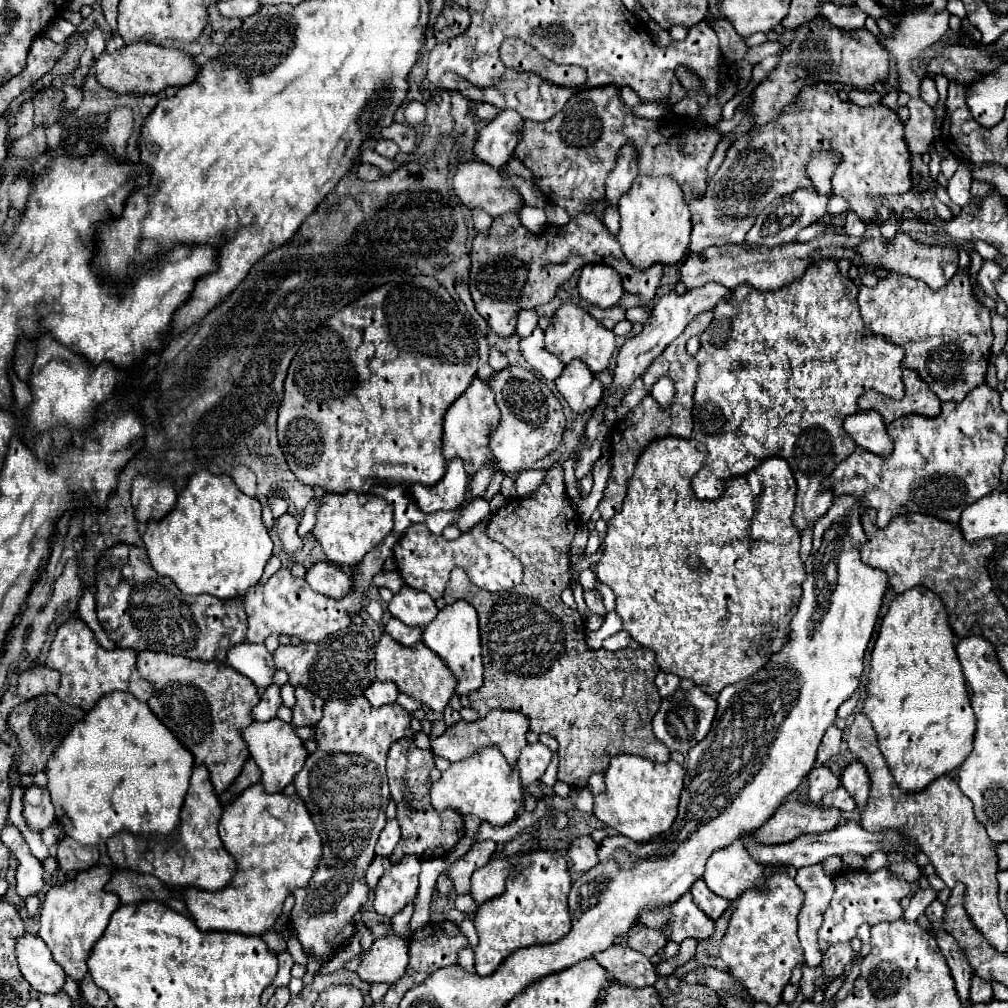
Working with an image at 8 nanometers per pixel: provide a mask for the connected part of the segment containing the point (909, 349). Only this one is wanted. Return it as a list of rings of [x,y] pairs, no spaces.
[[[957,272],[957,276],[943,288],[931,290],[925,282],[899,276],[899,274],[887,274],[879,280],[875,288],[861,286],[859,288],[859,306],[861,306],[861,318],[867,326],[867,330],[875,336],[883,336],[887,342],[901,346],[905,350],[905,358],[901,362],[903,368],[915,370],[919,378],[933,390],[941,402],[961,400],[971,388],[977,388],[985,382],[985,374],[989,368],[989,348],[993,344],[993,332],[991,332],[991,314],[985,306],[977,304],[971,296],[971,284],[967,272]]]

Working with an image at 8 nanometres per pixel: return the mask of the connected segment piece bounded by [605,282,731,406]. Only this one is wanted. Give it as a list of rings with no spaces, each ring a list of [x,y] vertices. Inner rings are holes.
[[[711,282],[711,284],[705,284],[701,288],[695,288],[695,290],[687,290],[685,294],[675,294],[675,292],[669,292],[665,296],[659,298],[659,302],[655,304],[653,308],[653,316],[645,322],[641,334],[633,336],[633,338],[627,338],[625,344],[621,346],[619,354],[617,354],[617,368],[613,372],[613,386],[617,388],[615,394],[605,394],[605,402],[607,406],[617,406],[621,402],[621,396],[623,396],[623,390],[639,376],[643,376],[643,372],[649,368],[651,360],[655,360],[667,346],[669,342],[673,342],[685,328],[687,324],[701,312],[707,312],[707,310],[713,310],[717,306],[717,302],[721,300],[727,300],[727,296],[731,296],[731,290],[725,288],[725,286],[719,286],[717,282]]]

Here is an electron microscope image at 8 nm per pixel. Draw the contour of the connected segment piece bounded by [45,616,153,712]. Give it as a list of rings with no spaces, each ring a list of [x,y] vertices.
[[[71,616],[63,626],[59,626],[53,642],[51,642],[51,650],[47,656],[47,668],[61,672],[61,686],[57,690],[57,696],[71,704],[71,706],[79,706],[85,712],[91,710],[95,706],[95,702],[111,692],[111,690],[123,690],[123,692],[131,692],[137,700],[147,702],[153,694],[153,684],[145,678],[139,680],[137,668],[135,668],[135,650],[103,650],[97,642],[93,632],[89,630],[89,626]]]

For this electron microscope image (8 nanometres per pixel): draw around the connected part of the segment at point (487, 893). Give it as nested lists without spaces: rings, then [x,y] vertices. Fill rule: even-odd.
[[[493,858],[493,862],[475,870],[471,876],[471,896],[477,904],[483,904],[505,890],[505,880],[511,874],[511,864],[507,858]]]

